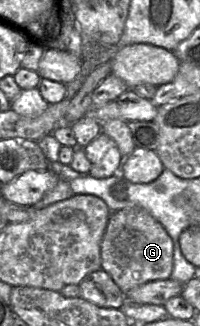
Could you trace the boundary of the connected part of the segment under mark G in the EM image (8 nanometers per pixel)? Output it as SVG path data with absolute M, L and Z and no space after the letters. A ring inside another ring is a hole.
M129 207L112 212L101 241L101 269L127 294L151 281L169 279L173 271L173 240L145 209Z

